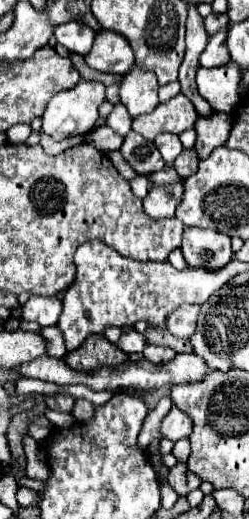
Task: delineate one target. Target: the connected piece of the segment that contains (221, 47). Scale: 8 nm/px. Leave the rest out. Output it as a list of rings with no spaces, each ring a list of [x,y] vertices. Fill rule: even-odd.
[[[222,27],[222,31],[216,31],[210,37],[210,43],[200,55],[200,65],[202,67],[222,67],[230,61],[230,51],[226,51],[226,31],[230,27]]]

